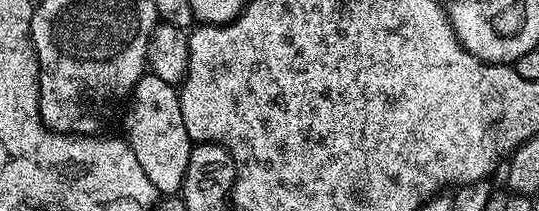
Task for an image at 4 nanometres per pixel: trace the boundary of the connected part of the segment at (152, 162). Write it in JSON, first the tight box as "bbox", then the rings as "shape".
{"bbox":[124,75,194,194],"shape":[[[145,75],[132,89],[127,109],[128,114],[124,117],[124,129],[128,132],[126,140],[134,155],[138,155],[142,171],[150,175],[150,183],[154,183],[157,194],[179,194],[194,142],[186,135],[186,127],[182,123],[177,86],[167,85],[162,79]]]}

